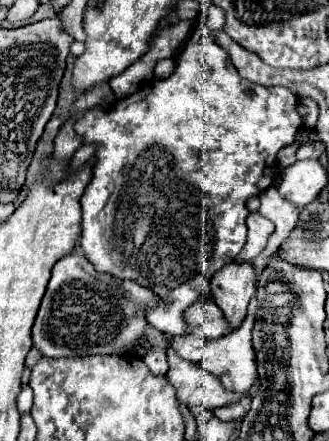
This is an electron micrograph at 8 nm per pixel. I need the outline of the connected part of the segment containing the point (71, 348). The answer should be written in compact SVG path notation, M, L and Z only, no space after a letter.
M66 255L52 267L52 277L38 309L34 327L32 327L32 347L36 347L42 357L60 359L60 357L84 357L84 355L114 355L118 351L134 351L140 345L140 339L146 333L148 321L146 313L156 309L162 299L128 279L118 279L108 273L100 273L84 255Z

